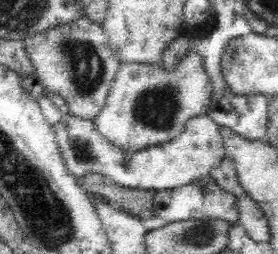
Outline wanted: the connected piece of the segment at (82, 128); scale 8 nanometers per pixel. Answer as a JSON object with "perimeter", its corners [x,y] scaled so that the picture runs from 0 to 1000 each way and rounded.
{"perimeter":[[[252,445],[230,449],[223,476],[194,492],[191,508],[237,661],[266,697],[295,709],[299,689],[317,677],[356,681],[385,709],[403,697],[417,724],[468,744],[547,744],[558,760],[640,744],[694,720],[716,697],[752,689],[809,626],[788,496],[745,449],[683,469],[658,524],[629,547],[496,602],[457,602],[406,579],[345,512],[331,472],[302,472]]]}

